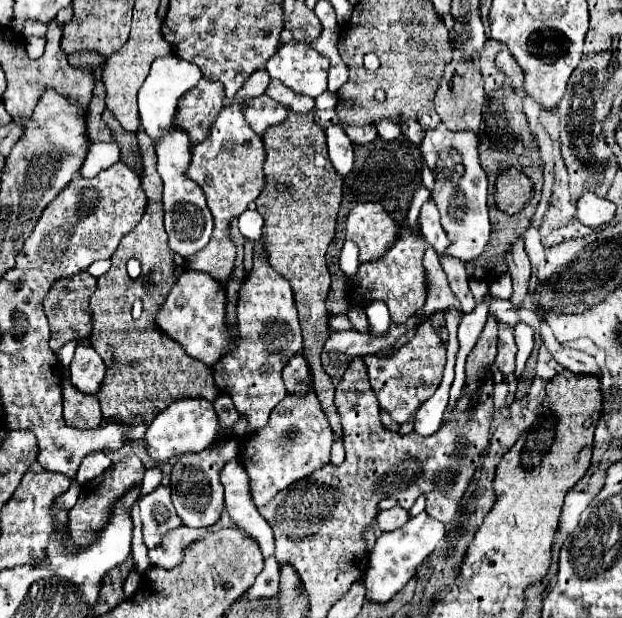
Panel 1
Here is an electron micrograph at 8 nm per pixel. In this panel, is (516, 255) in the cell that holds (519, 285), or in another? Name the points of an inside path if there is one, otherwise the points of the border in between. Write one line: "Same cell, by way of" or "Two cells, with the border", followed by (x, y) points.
Same cell, by way of (520, 270)

